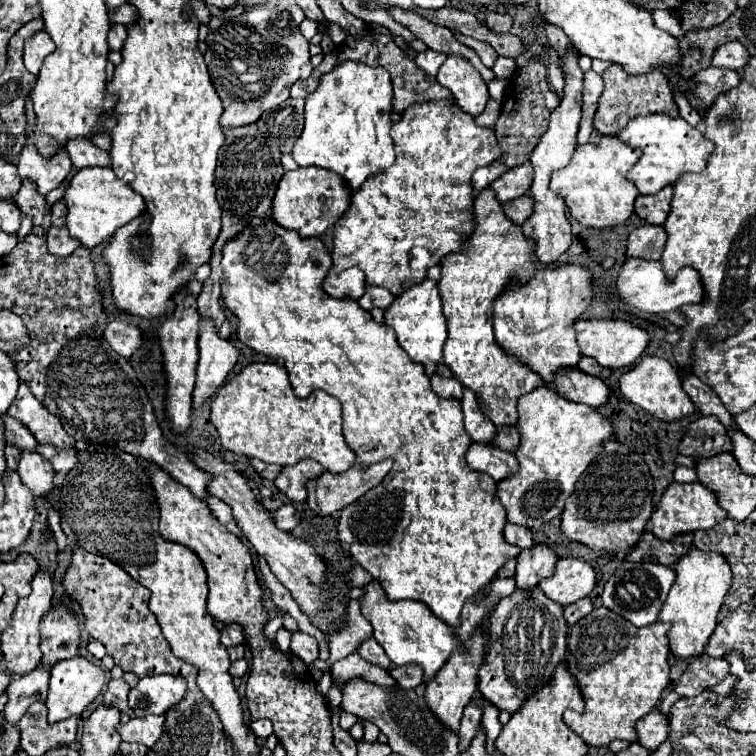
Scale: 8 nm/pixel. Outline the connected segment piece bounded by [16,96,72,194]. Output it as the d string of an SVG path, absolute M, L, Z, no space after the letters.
M26 96L26 144L22 148L20 160L16 164L18 176L36 182L40 194L48 194L50 190L58 188L62 180L70 174L72 162L64 148L58 148L56 154L44 158L36 148L36 114L32 110L32 96Z

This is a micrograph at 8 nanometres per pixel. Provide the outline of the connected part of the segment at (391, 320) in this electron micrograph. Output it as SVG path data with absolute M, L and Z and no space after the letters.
M424 278L424 282L414 284L404 294L396 296L396 300L384 312L384 324L394 328L398 344L406 350L406 354L424 364L426 374L430 376L436 370L436 364L442 360L442 346L446 342L446 316L442 314L442 298L434 280Z

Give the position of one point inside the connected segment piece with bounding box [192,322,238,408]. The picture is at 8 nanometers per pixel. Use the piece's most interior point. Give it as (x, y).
(217, 357)

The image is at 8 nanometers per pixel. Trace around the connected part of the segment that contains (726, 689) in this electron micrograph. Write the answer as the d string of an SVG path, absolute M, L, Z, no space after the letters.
M729 674L722 682L713 686L711 690L722 696L727 696L733 689L734 684L737 683L737 677Z

